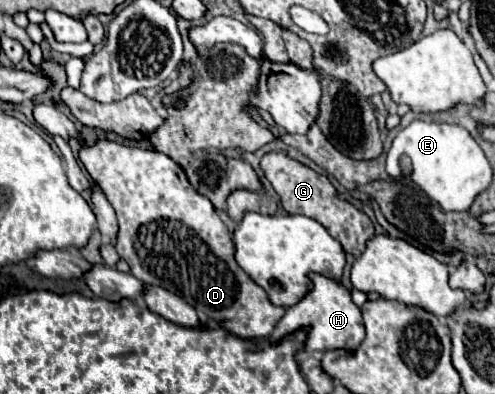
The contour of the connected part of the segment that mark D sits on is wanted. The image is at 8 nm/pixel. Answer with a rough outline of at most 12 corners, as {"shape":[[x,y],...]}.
{"shape":[[112,140],[78,156],[116,210],[116,252],[240,338],[274,306],[184,170]]}

